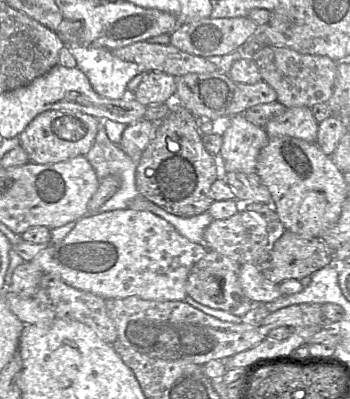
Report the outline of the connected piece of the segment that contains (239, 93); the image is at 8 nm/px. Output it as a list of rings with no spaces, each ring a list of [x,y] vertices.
[[[263,80],[255,84],[236,84],[227,116],[243,114],[247,109],[259,104],[268,104],[277,100],[274,89]]]

